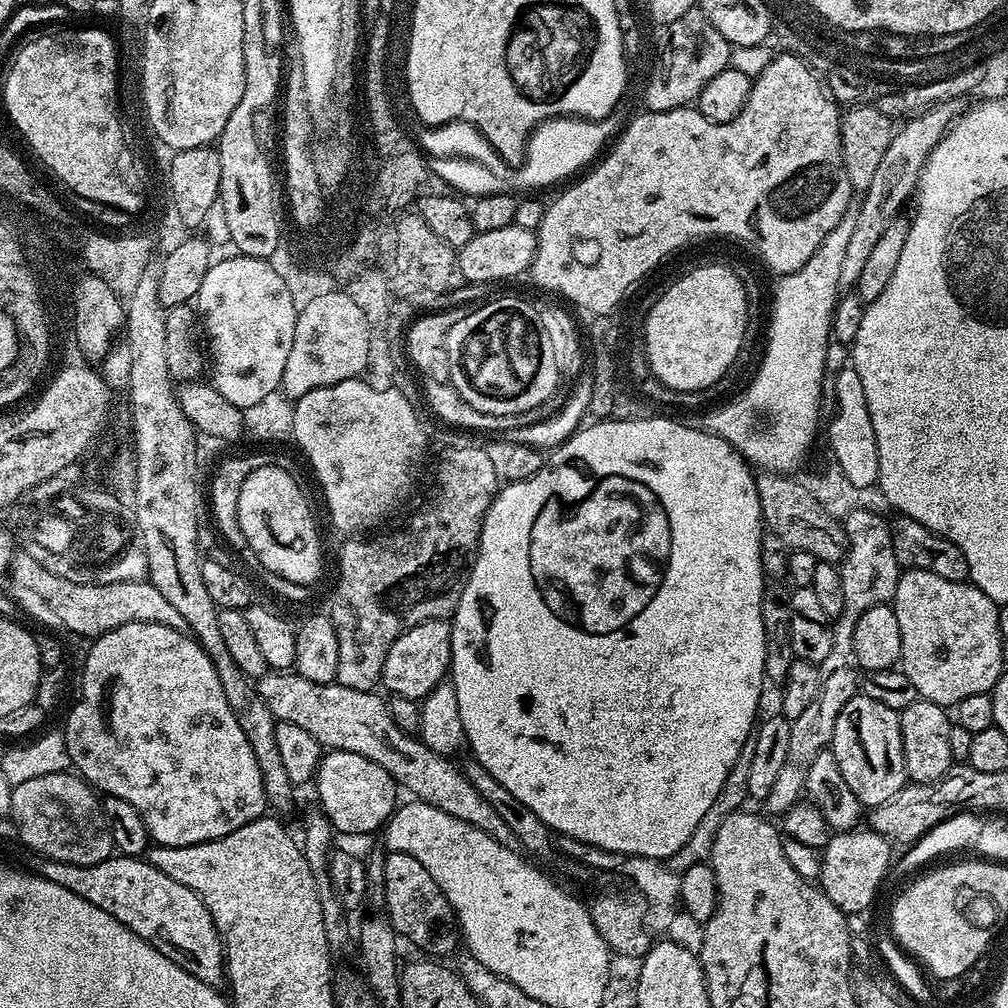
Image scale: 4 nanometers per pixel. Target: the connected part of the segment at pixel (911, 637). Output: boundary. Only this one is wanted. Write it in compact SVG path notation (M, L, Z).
M910 568L901 571L900 581L896 587L896 596L892 600L891 606L896 612L898 630L902 638L899 667L906 674L906 678L910 678L910 682L914 682L914 690L919 699L929 700L935 704L945 706L955 706L958 702L962 702L962 698L970 698L970 694L991 693L992 687L998 682L1001 672L1005 671L1006 664L1004 664L1004 656L1006 656L1006 650L1000 641L1000 608L990 596L987 596L982 590L977 588L975 583L965 582L959 584L958 582L950 582L946 578L938 578L938 574L930 574L926 570L914 570Z

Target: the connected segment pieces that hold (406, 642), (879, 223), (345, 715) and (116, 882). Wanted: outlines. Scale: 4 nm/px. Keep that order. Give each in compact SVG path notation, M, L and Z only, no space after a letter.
M427 620L426 622L422 622L418 626L414 626L413 628L406 629L400 637L396 639L394 642L394 646L390 646L390 654L386 654L386 662L384 663L384 669L382 670L382 674L380 675L380 679L382 681L383 687L388 687L387 690L391 695L401 696L402 698L410 698L411 700L415 700L417 702L421 702L427 698L432 690L435 687L438 687L441 683L446 680L446 677L449 675L450 669L452 666L452 625L448 620Z
M959 103L940 104L937 108L931 108L926 114L922 114L913 120L905 120L893 131L888 145L884 146L884 153L877 169L873 172L870 186L863 193L864 201L860 204L860 210L854 214L856 225L850 234L850 242L846 245L846 255L842 258L842 271L838 273L840 288L844 290L855 289L858 282L858 274L862 274L870 254L874 250L878 238L882 238L886 226L898 215L905 211L904 203L913 199L918 187L920 171L928 160L928 155L938 146L938 142L948 131L950 125L961 115L962 108Z
M269 670L265 676L261 676L255 681L255 686L256 693L262 698L262 702L266 702L270 714L277 722L290 722L294 726L302 726L302 730L306 730L306 734L310 734L320 743L321 749L362 754L362 758L370 758L370 762L382 766L382 770L386 770L397 785L404 787L405 784L412 791L411 795L415 799L421 800L423 804L434 806L438 810L490 834L490 838L494 838L494 842L502 842L502 846L506 846L511 852L521 851L514 830L510 830L510 826L506 826L506 822L502 822L501 816L495 812L494 806L490 806L490 802L486 802L486 798L482 798L482 794L478 794L478 790L474 790L471 782L464 777L461 765L459 763L456 765L455 759L449 758L447 755L440 755L428 748L424 741L415 735L398 730L398 726L394 726L394 718L390 718L388 701L383 695L379 696L379 691L350 690L350 686L342 686L335 682L315 684L310 682L310 678L302 678L292 670L281 672Z
M31 855L27 867L35 874L46 878L55 885L63 886L71 893L85 898L91 905L105 910L116 921L122 922L132 933L138 934L148 945L154 946L171 961L190 973L199 981L212 987L219 987L226 978L224 945L214 926L212 915L205 903L188 886L175 882L169 875L162 873L154 865L141 857L113 855L102 862L74 864L58 862L48 857Z

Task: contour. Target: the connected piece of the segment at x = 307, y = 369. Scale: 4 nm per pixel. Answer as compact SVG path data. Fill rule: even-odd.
M330 290L320 298L314 298L307 307L296 314L294 326L294 346L290 346L290 358L286 358L286 370L280 379L280 388L291 398L310 394L315 388L325 388L343 380L354 380L364 376L365 351L361 340L362 334L369 331L370 316L355 304L347 291Z

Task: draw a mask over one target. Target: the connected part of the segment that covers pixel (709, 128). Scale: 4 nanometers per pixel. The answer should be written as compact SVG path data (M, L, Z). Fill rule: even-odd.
M773 55L769 64L760 71L760 75L753 79L752 89L740 113L725 124L710 122L692 106L665 112L645 111L643 115L633 124L631 121L620 132L618 139L611 145L612 153L606 158L604 156L592 168L597 167L589 176L581 175L579 177L581 180L573 188L566 189L553 204L549 203L545 207L544 217L536 232L538 246L530 269L533 282L548 292L557 292L558 295L565 296L570 303L592 312L593 317L615 313L617 311L615 308L623 302L624 295L631 290L632 284L638 283L647 272L654 271L663 256L678 251L683 244L688 244L699 236L729 236L732 240L741 240L742 243L756 248L757 254L764 259L764 264L770 271L780 276L789 276L791 272L810 262L814 250L822 246L822 238L826 238L826 234L830 234L830 230L834 230L834 226L838 226L838 222L849 215L848 203L854 196L854 189L850 178L847 177L846 166L843 162L843 146L840 141L842 112L837 101L826 91L821 77L809 67L807 61L800 59L799 56Z

